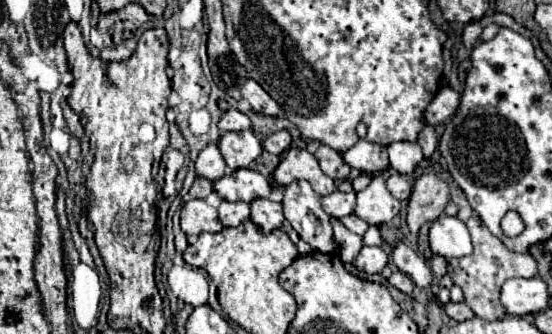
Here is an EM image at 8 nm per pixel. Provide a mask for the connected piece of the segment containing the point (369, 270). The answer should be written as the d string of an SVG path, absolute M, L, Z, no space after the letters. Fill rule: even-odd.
M363 246L353 260L353 266L365 274L377 274L387 266L387 254L375 246Z

